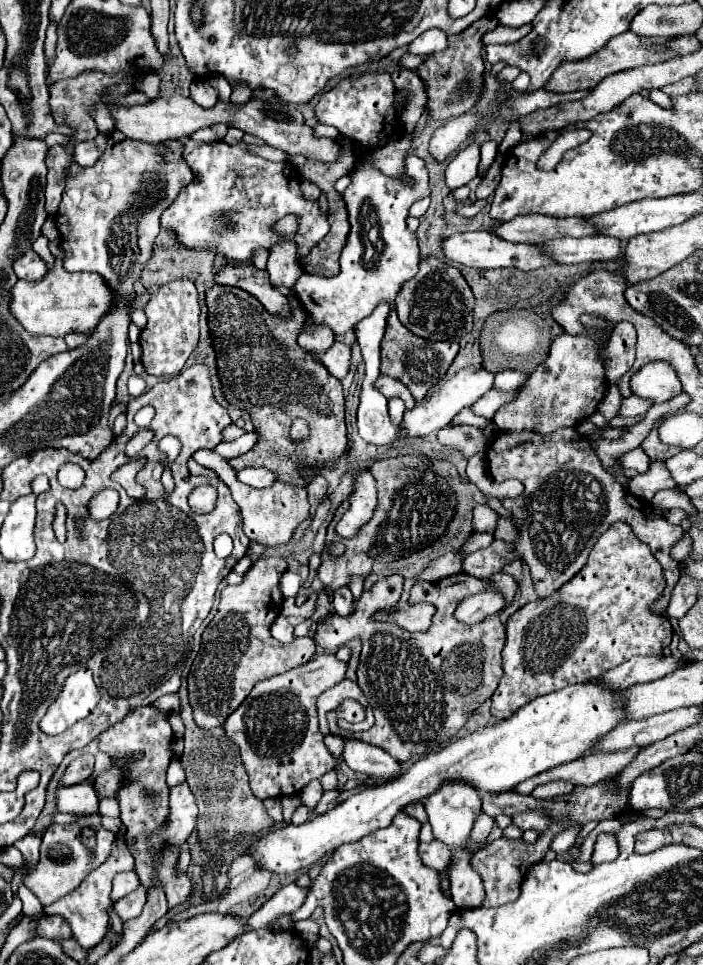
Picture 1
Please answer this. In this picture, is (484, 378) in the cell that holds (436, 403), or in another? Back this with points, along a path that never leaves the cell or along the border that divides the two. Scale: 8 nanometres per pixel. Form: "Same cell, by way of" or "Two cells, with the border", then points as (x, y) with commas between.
Same cell, by way of (460, 392)

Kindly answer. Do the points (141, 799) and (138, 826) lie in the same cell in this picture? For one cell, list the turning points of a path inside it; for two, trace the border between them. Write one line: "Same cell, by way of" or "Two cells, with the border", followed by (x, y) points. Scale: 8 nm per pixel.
Same cell, by way of (136, 826)

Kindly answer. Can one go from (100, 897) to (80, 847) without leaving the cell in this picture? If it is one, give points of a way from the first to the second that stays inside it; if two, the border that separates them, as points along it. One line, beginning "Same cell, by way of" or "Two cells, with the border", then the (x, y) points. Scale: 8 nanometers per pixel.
Two cells, with the border (43, 906), (51, 905), (74, 891), (74, 889), (77, 889), (94, 869), (98, 869), (110, 857), (113, 844), (118, 837)

